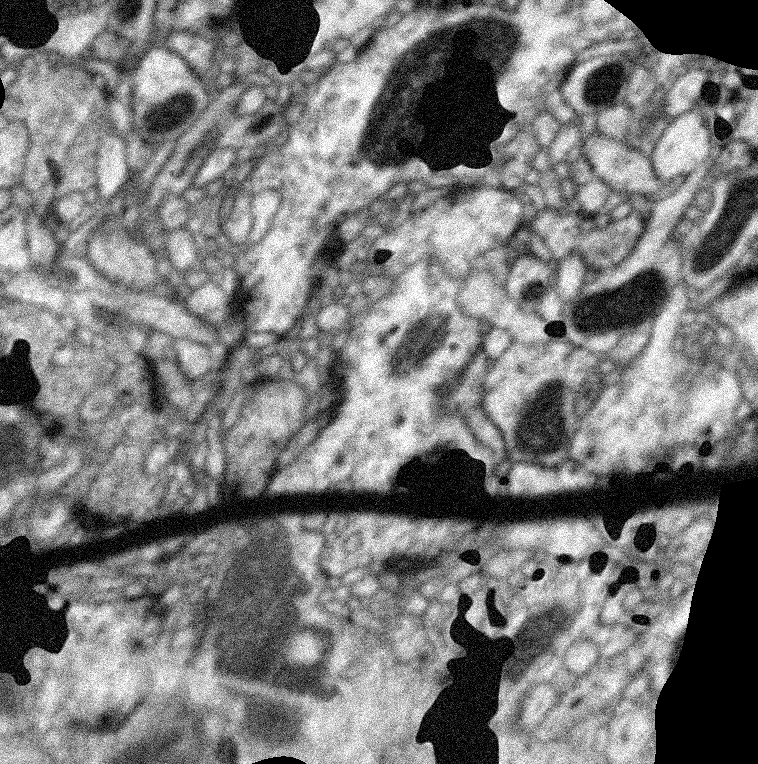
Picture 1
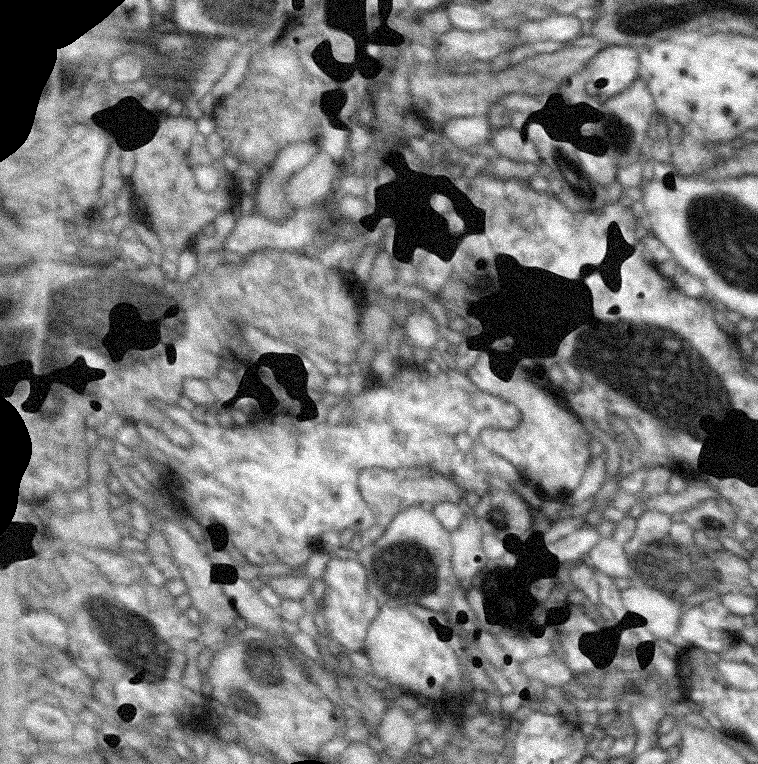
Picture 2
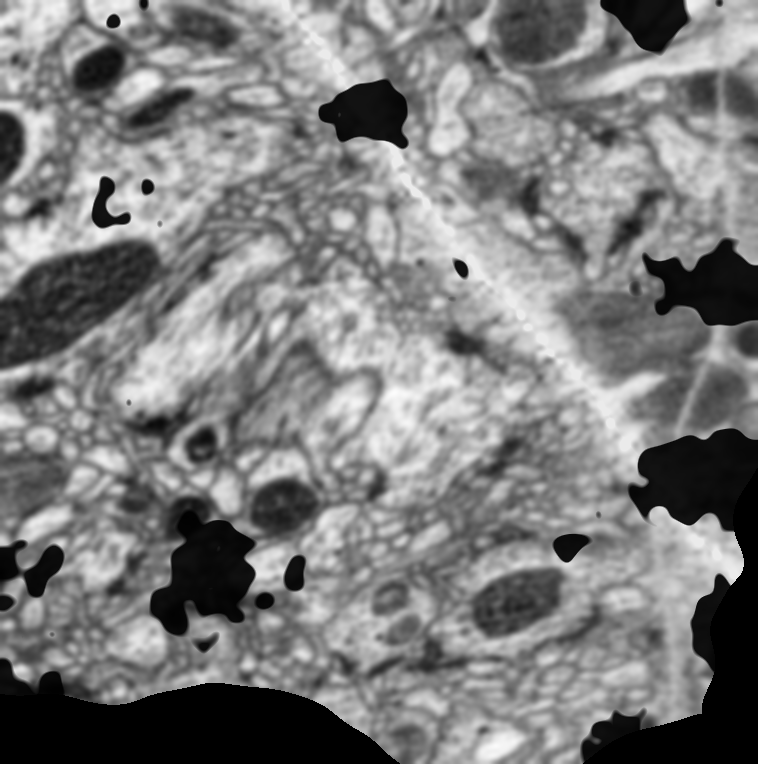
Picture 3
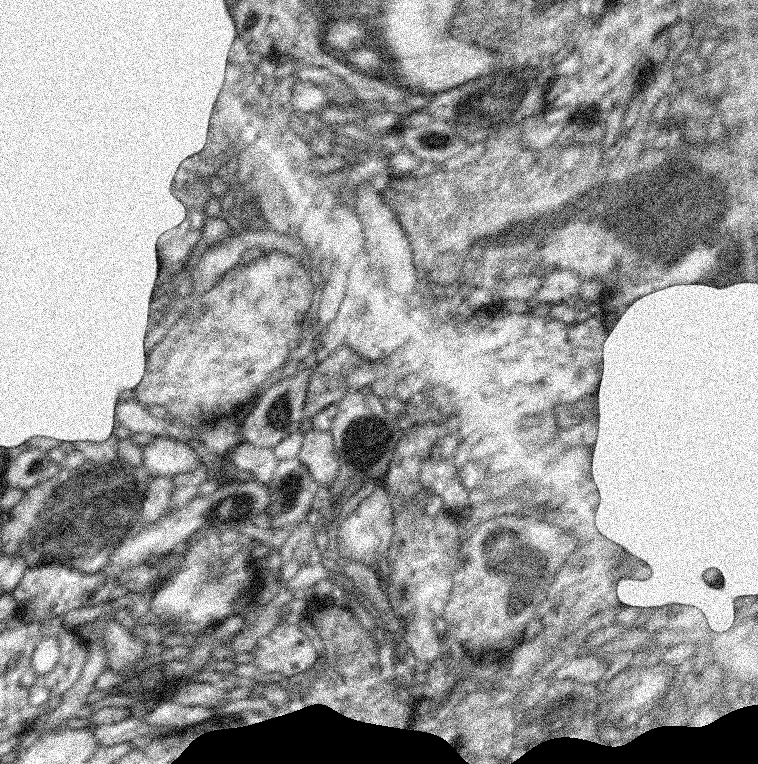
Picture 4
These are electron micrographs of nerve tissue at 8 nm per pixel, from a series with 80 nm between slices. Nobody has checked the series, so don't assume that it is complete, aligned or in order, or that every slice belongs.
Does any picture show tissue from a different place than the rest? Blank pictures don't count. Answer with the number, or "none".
none

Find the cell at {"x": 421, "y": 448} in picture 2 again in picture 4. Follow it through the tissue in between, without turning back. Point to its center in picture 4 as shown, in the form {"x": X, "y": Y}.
{"x": 532, "y": 362}

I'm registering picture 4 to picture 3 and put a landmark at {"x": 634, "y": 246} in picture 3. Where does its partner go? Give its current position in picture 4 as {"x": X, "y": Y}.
{"x": 650, "y": 95}

